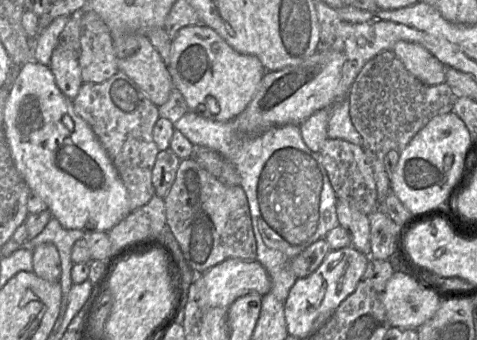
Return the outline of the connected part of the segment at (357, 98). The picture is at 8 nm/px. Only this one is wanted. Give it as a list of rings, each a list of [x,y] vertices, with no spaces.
[[[390,50],[381,52],[364,65],[347,98],[352,124],[363,139],[362,148],[373,169],[378,210],[387,213],[384,200],[392,191],[384,165],[386,154],[390,150],[400,153],[431,119],[453,111],[458,96],[445,82],[439,85],[425,85],[420,82]]]

